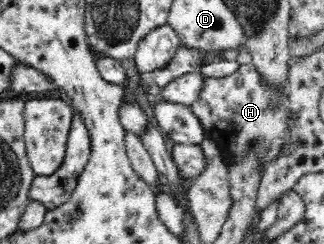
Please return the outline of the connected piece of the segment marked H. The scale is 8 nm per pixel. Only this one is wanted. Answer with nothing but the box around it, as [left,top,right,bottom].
[190,62,294,176]

